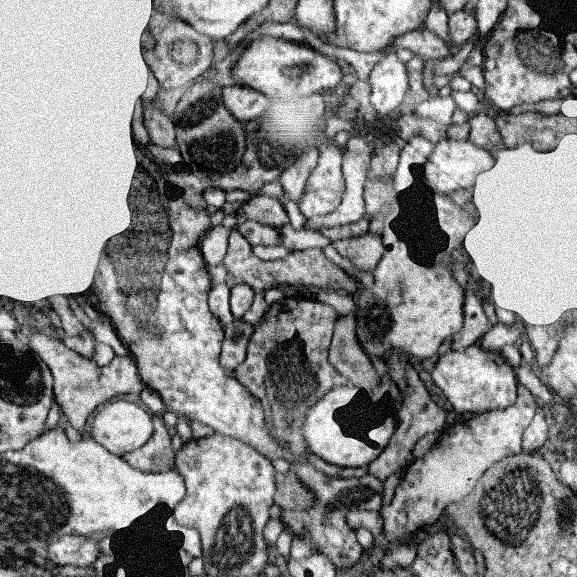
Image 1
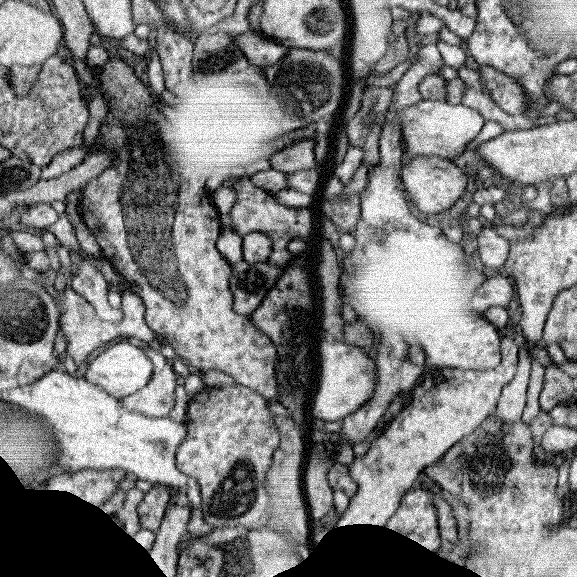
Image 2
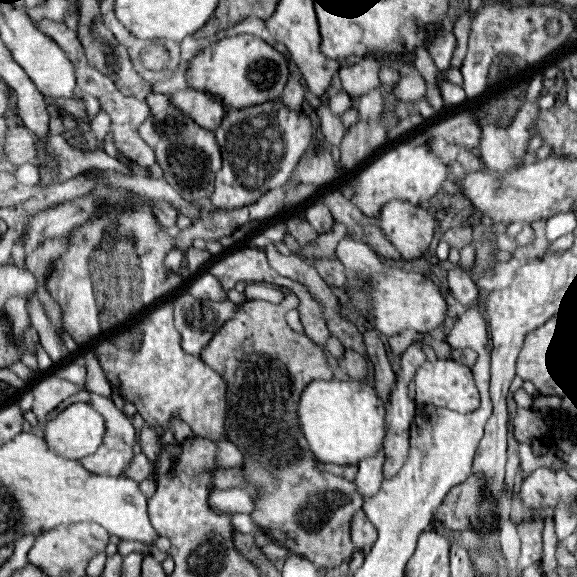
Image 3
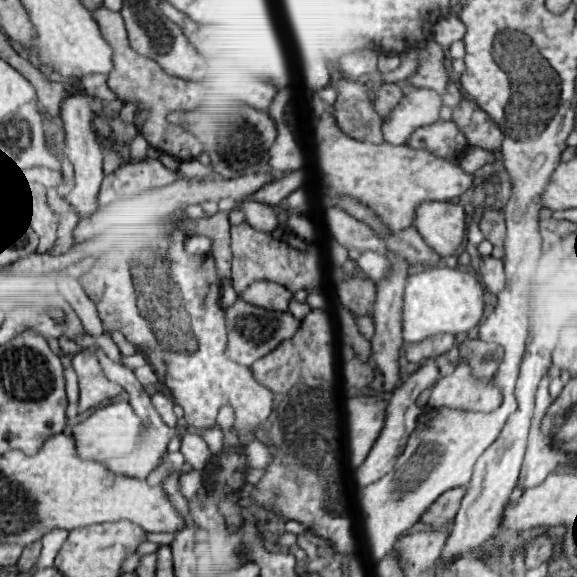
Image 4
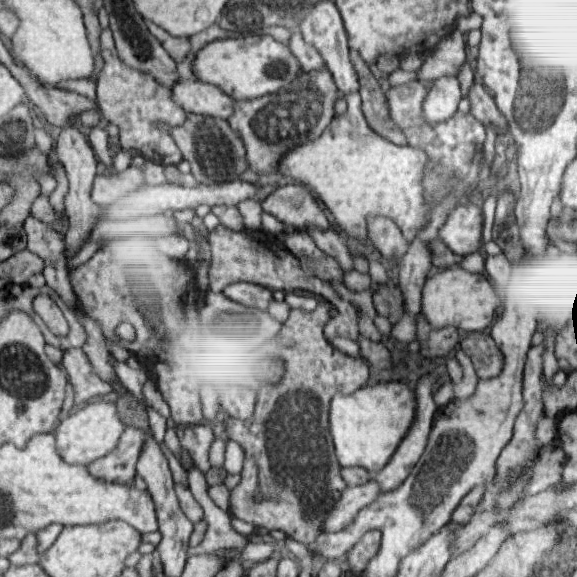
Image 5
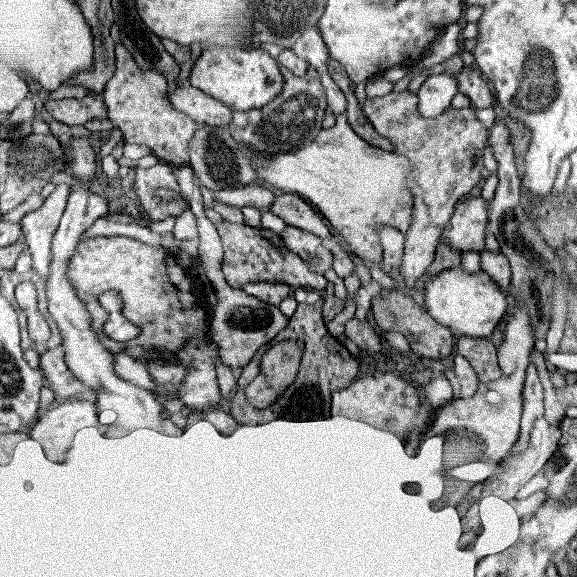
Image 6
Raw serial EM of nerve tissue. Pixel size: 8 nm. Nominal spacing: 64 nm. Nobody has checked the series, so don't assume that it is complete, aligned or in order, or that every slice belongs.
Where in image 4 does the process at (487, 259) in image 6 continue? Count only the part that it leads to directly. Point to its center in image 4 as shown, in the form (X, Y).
(492, 270)

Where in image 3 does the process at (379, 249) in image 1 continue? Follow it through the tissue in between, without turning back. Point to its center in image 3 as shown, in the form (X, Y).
(330, 270)

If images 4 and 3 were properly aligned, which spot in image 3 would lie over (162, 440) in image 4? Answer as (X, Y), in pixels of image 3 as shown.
(120, 440)

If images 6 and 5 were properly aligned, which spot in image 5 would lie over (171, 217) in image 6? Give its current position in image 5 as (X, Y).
(166, 219)

